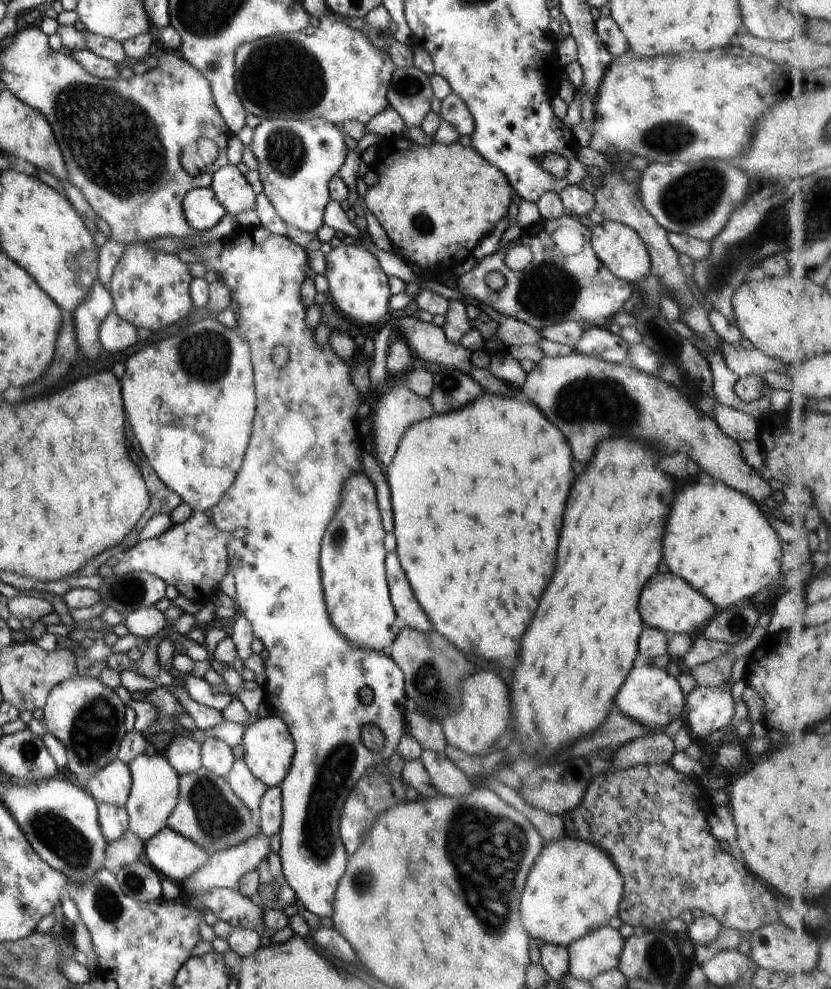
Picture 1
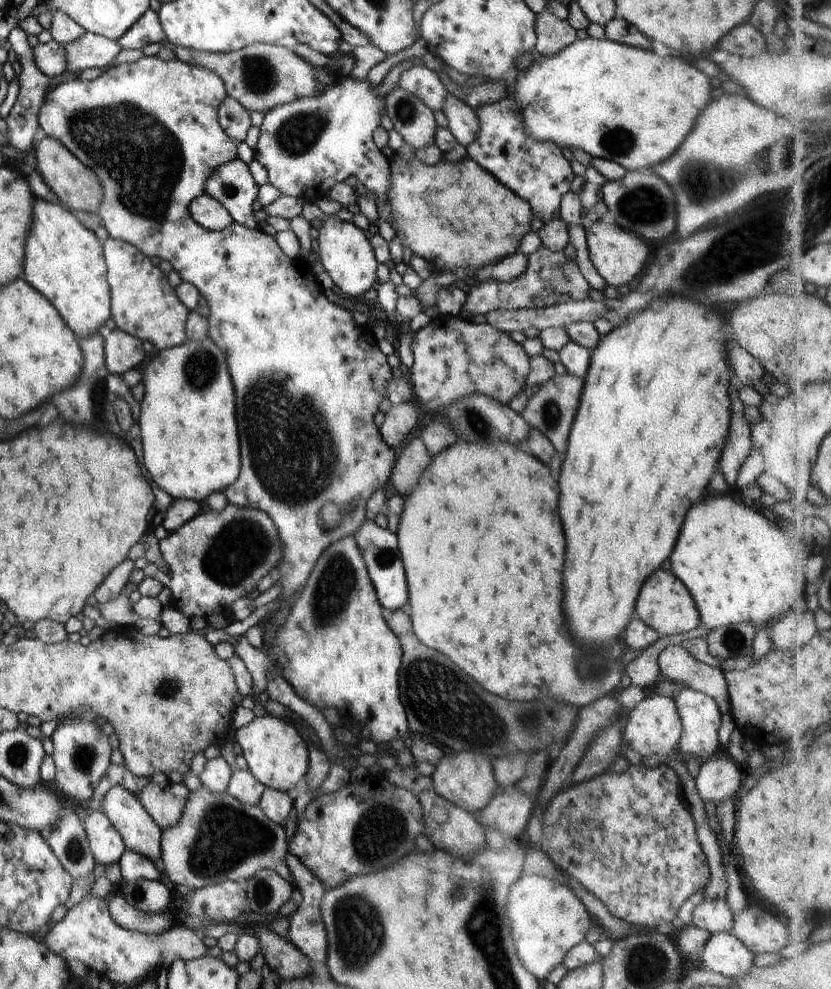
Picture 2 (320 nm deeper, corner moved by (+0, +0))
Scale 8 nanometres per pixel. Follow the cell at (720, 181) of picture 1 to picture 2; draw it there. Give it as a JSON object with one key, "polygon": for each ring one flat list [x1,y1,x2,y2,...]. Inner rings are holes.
{"polygon":[[640,169,628,171,622,180,606,181,599,186,600,194,602,194,602,202,609,210,609,220,614,224,633,232,635,235,642,237,644,240,662,240,675,230,675,200,671,188,659,178,656,173,652,173,650,169]]}

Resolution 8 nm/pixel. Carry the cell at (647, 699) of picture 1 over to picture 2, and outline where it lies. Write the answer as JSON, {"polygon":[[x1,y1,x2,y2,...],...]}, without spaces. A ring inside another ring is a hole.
{"polygon":[[649,694,626,715,621,748,632,748,639,752,646,762,664,760,668,752,677,749,681,732,682,725,675,700,664,695]]}

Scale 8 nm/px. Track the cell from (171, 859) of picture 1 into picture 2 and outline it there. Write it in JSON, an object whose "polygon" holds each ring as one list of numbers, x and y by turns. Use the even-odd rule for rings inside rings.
{"polygon":[[126,849,123,852,118,864,123,878,122,885,134,883,140,879,166,881,165,875,154,866,151,860,131,850]]}

